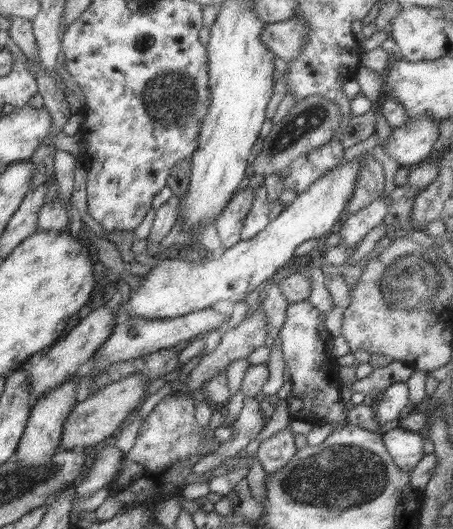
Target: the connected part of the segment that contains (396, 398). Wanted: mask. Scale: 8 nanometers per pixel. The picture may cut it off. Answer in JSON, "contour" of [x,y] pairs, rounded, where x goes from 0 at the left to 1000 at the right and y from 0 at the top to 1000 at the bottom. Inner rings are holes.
{"contour":[[[870,722],[843,743],[843,754],[828,766],[826,792],[837,805],[863,805],[903,771],[898,728],[894,722]]]}

